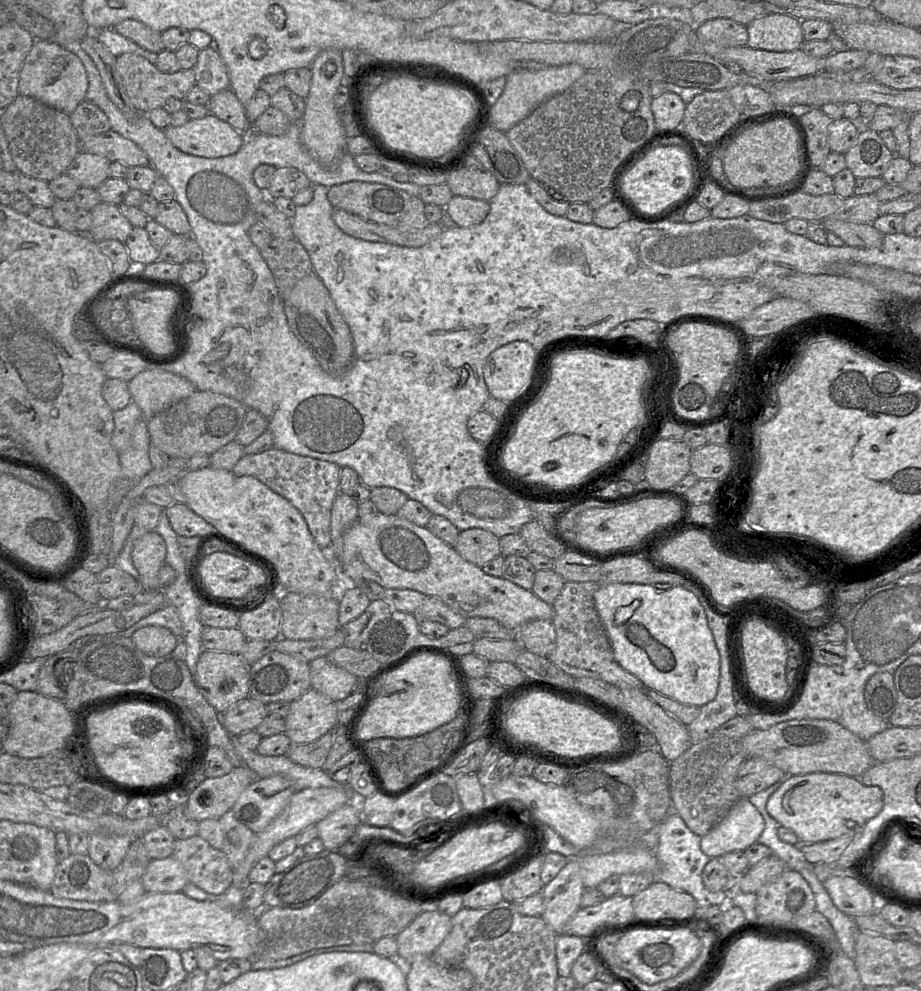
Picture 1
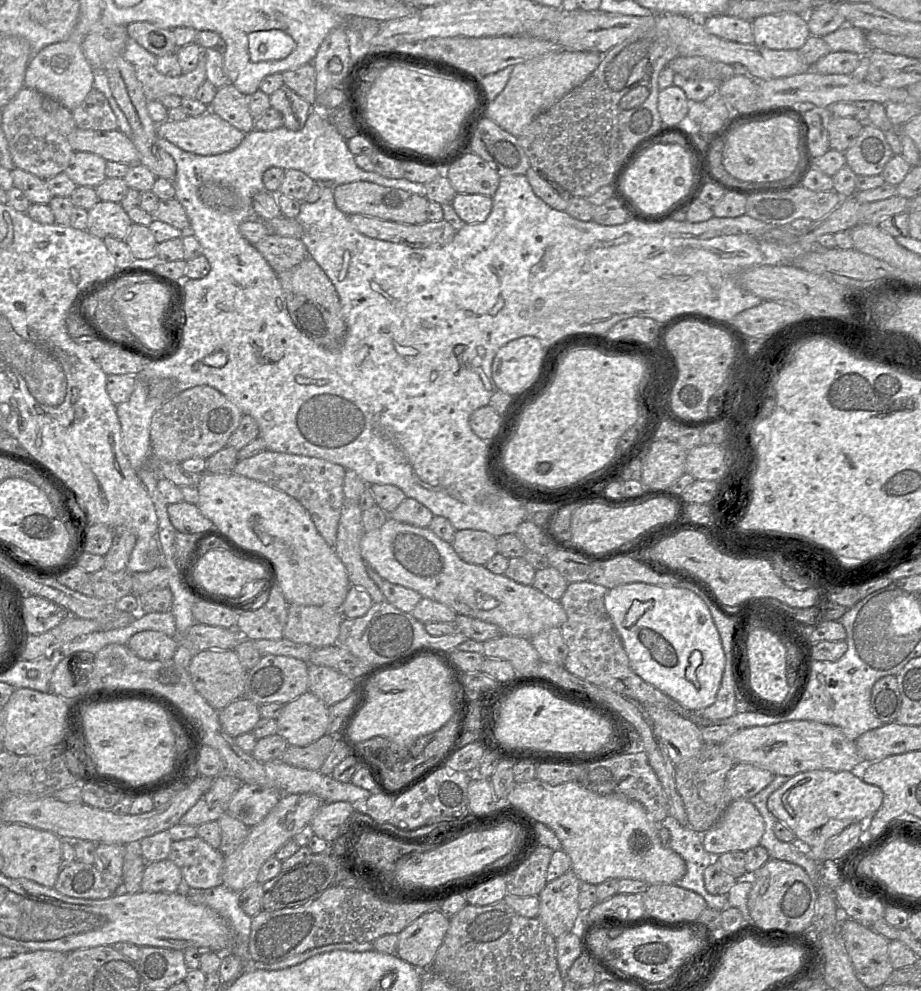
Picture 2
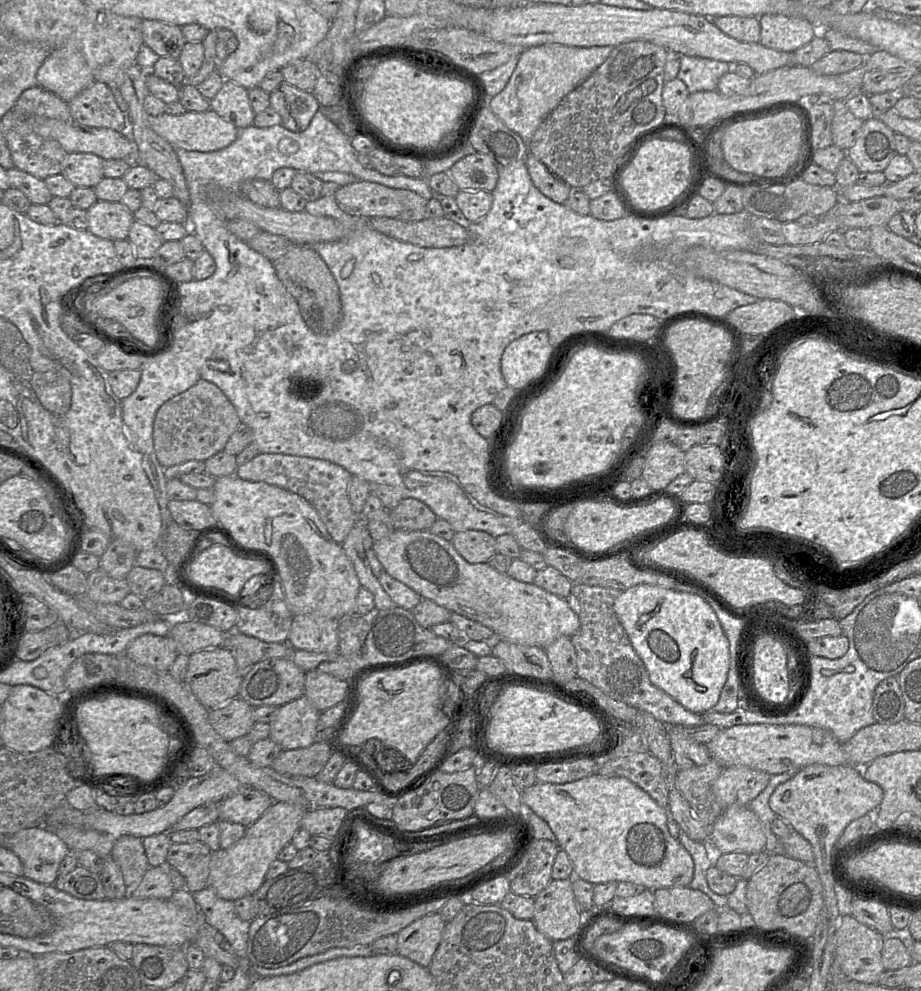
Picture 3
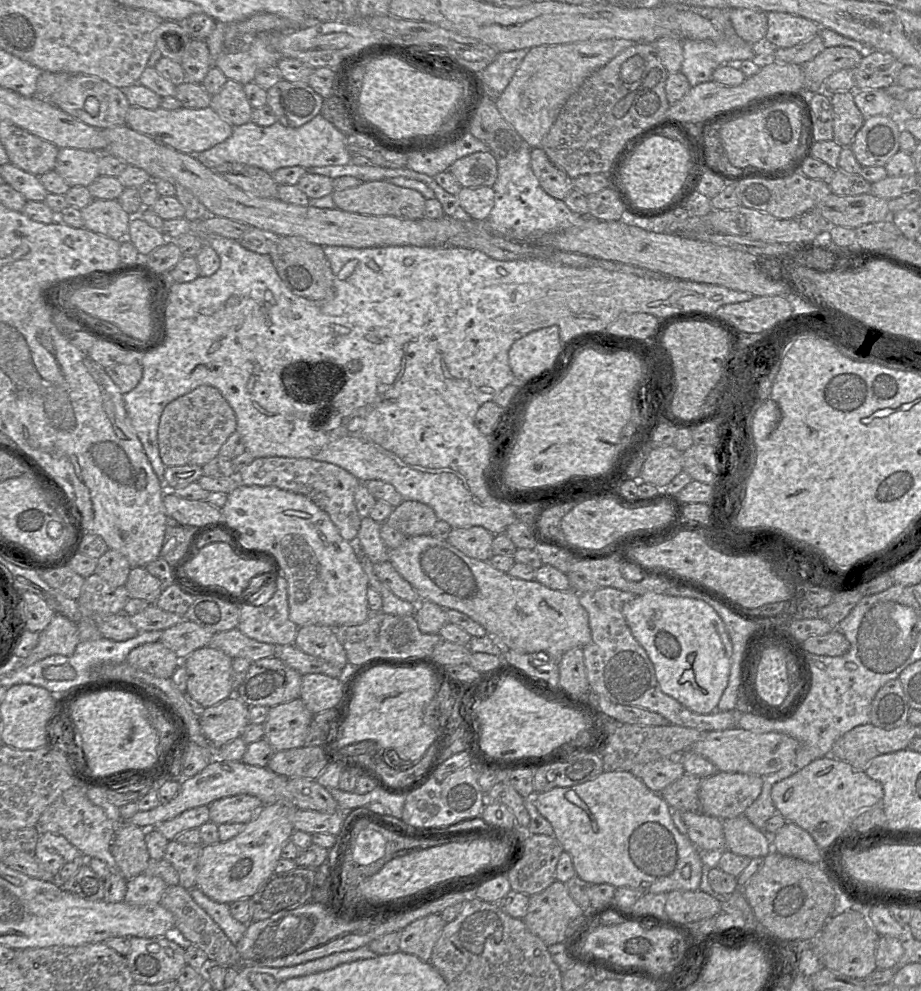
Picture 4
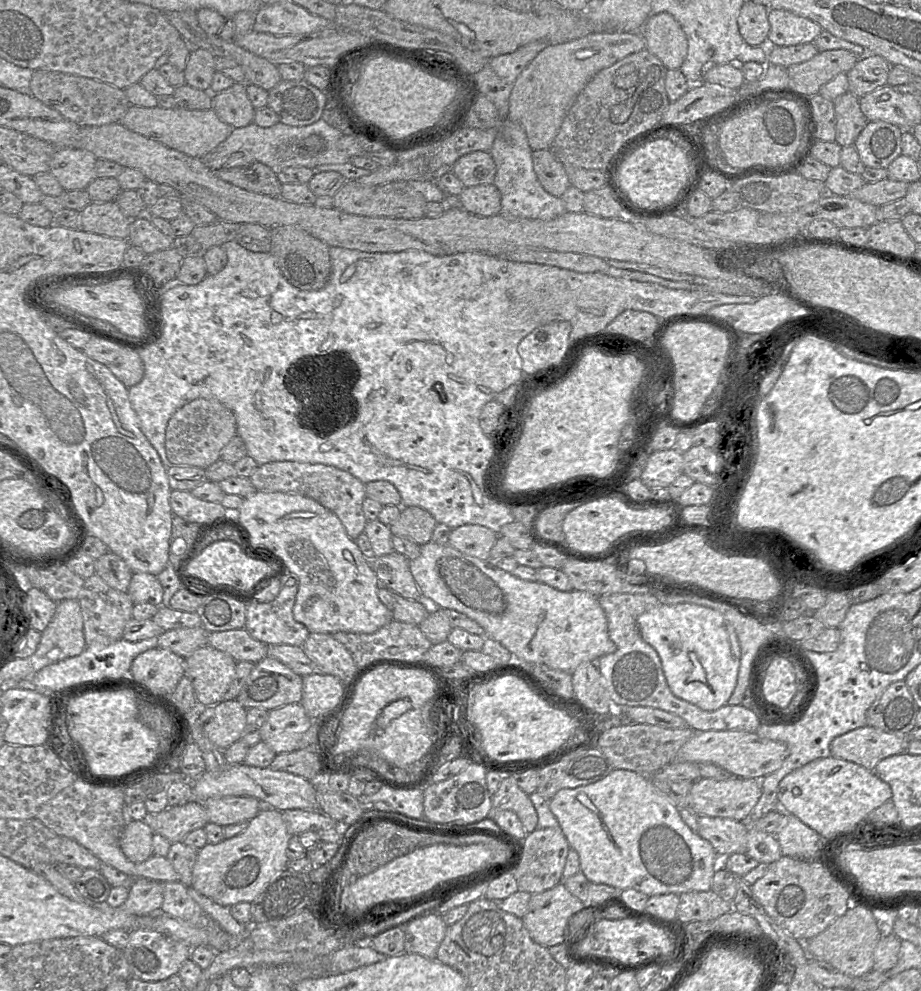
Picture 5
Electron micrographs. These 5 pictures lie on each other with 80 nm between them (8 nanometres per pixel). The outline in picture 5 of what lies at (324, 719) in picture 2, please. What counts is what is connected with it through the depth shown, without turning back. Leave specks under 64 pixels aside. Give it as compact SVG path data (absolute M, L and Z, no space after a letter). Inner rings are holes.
M292 703L268 712L267 719L260 727L261 740L276 754L292 752L298 749L302 735L312 725L301 703Z

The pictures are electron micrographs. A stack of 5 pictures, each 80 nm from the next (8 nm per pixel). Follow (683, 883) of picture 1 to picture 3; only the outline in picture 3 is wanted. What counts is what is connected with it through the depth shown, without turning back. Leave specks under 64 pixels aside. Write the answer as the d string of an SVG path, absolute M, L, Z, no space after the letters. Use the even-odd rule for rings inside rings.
M669 815L669 820L667 822L667 827L669 830L669 833L672 837L674 837L691 855L693 862L694 862L694 874L693 879L688 887L696 890L700 890L703 893L705 893L715 904L715 908L726 908L727 907L727 896L725 895L718 895L715 892L713 892L707 883L706 879L706 873L707 870L711 866L715 866L717 859L722 855L722 853L710 843L709 838L706 842L700 842L692 840L687 836L687 834L681 829L681 827L678 825L678 823L673 820Z

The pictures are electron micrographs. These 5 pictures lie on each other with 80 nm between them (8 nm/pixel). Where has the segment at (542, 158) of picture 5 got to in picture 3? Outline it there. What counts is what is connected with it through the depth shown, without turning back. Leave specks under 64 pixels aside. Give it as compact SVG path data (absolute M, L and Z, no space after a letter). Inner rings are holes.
M529 153L526 166L534 186L548 199L557 204L565 204L572 188L556 177L541 161Z

